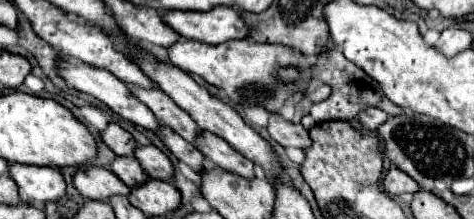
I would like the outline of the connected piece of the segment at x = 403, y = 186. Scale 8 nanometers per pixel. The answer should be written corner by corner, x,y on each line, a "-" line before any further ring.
391,167
391,169
385,173
383,187
385,187
385,191
387,191
389,195
417,193
417,191
419,191
419,185
417,185
407,173
403,173
403,171
397,169
397,167

